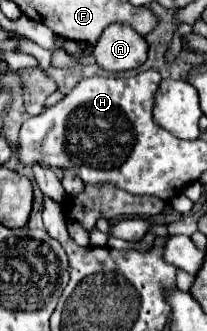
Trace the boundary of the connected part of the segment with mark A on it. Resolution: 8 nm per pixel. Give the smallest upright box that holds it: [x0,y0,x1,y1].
[92,24,148,72]

